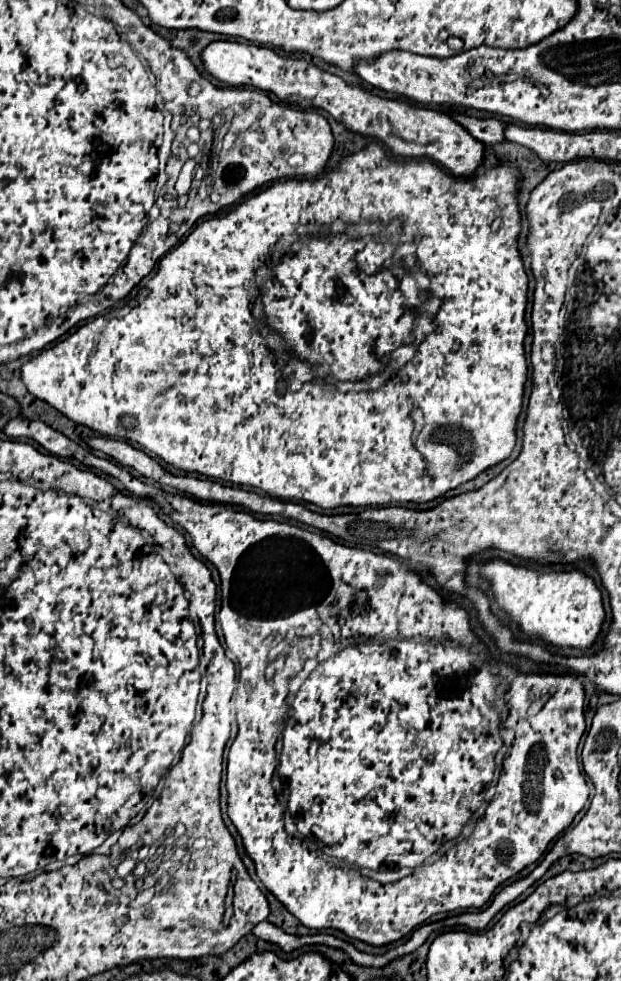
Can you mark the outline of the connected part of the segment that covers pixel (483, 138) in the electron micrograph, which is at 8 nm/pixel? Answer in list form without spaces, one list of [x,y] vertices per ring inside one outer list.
[[[449,113],[461,127],[465,127],[477,141],[485,143],[485,145],[497,145],[503,143],[503,129],[507,123],[499,121],[499,119],[475,119],[475,117],[467,117],[463,113]]]

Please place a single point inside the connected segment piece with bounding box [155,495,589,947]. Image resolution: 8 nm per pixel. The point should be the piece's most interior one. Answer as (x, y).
(383, 785)

